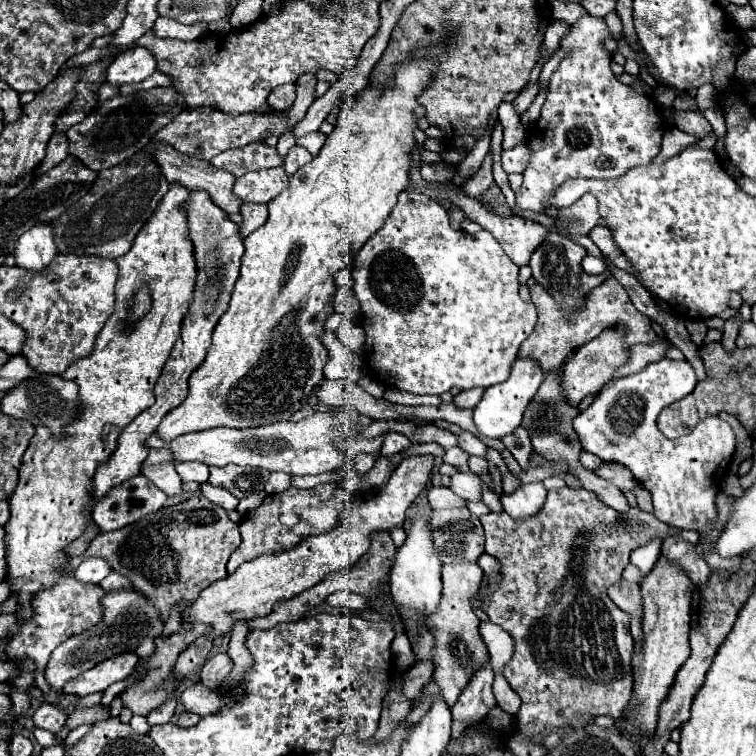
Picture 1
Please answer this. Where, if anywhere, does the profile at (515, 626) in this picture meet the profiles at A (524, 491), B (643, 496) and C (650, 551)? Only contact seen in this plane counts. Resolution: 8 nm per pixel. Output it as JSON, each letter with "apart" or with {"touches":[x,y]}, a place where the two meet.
{"A":{"touches":[527,517]},"B":{"touches":[644,510]},"C":{"touches":[642,546]}}

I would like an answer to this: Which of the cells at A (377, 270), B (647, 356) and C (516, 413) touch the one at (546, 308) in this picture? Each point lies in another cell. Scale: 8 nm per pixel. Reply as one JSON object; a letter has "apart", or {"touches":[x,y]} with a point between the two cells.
{"A":{"touches":[533,327]},"B":{"touches":[643,343]},"C":{"touches":[533,361]}}

